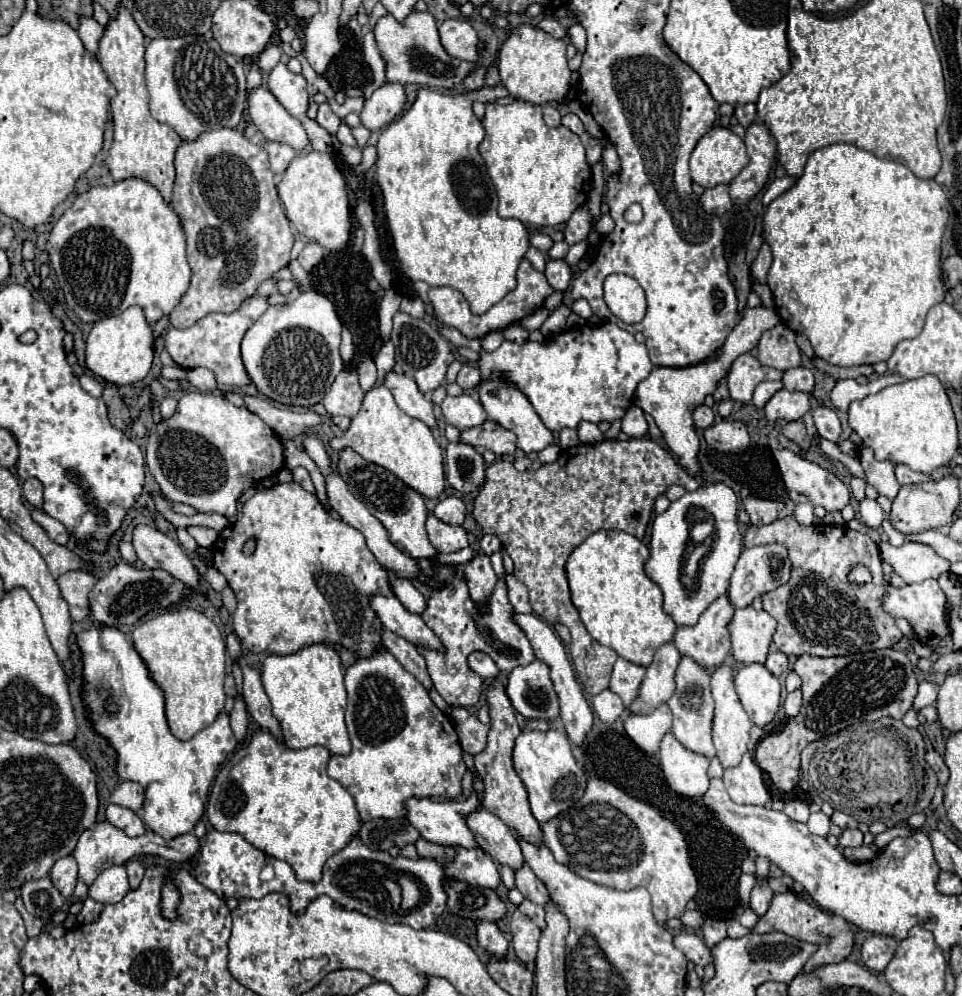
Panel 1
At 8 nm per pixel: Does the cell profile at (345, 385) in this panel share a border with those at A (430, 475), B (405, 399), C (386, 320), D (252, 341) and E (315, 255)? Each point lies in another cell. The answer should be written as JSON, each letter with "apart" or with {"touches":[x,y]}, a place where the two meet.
{"A":{"touches":[360,405]},"B":"apart","C":"apart","D":{"touches":[331,384]},"E":"apart"}

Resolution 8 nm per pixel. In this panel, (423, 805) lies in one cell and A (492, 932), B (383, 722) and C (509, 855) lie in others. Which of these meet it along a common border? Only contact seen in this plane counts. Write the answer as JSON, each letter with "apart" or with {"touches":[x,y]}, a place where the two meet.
{"A":"apart","B":{"touches":[425,796]},"C":{"touches":[468,826]}}

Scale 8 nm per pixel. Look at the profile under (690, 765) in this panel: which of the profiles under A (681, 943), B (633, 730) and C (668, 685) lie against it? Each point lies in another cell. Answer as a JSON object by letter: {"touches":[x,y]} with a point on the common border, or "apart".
{"A":"apart","B":{"touches":[660,742]},"C":"apart"}

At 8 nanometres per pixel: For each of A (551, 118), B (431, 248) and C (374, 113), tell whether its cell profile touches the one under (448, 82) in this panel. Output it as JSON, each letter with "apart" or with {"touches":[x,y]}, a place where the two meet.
{"A":"apart","B":{"touches":[431,87]},"C":{"touches":[396,82]}}

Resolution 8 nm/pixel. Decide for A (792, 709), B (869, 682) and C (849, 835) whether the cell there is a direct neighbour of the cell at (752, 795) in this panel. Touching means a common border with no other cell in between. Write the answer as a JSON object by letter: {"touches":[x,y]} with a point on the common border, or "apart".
{"A":"apart","B":{"touches":[758,763]},"C":"apart"}

